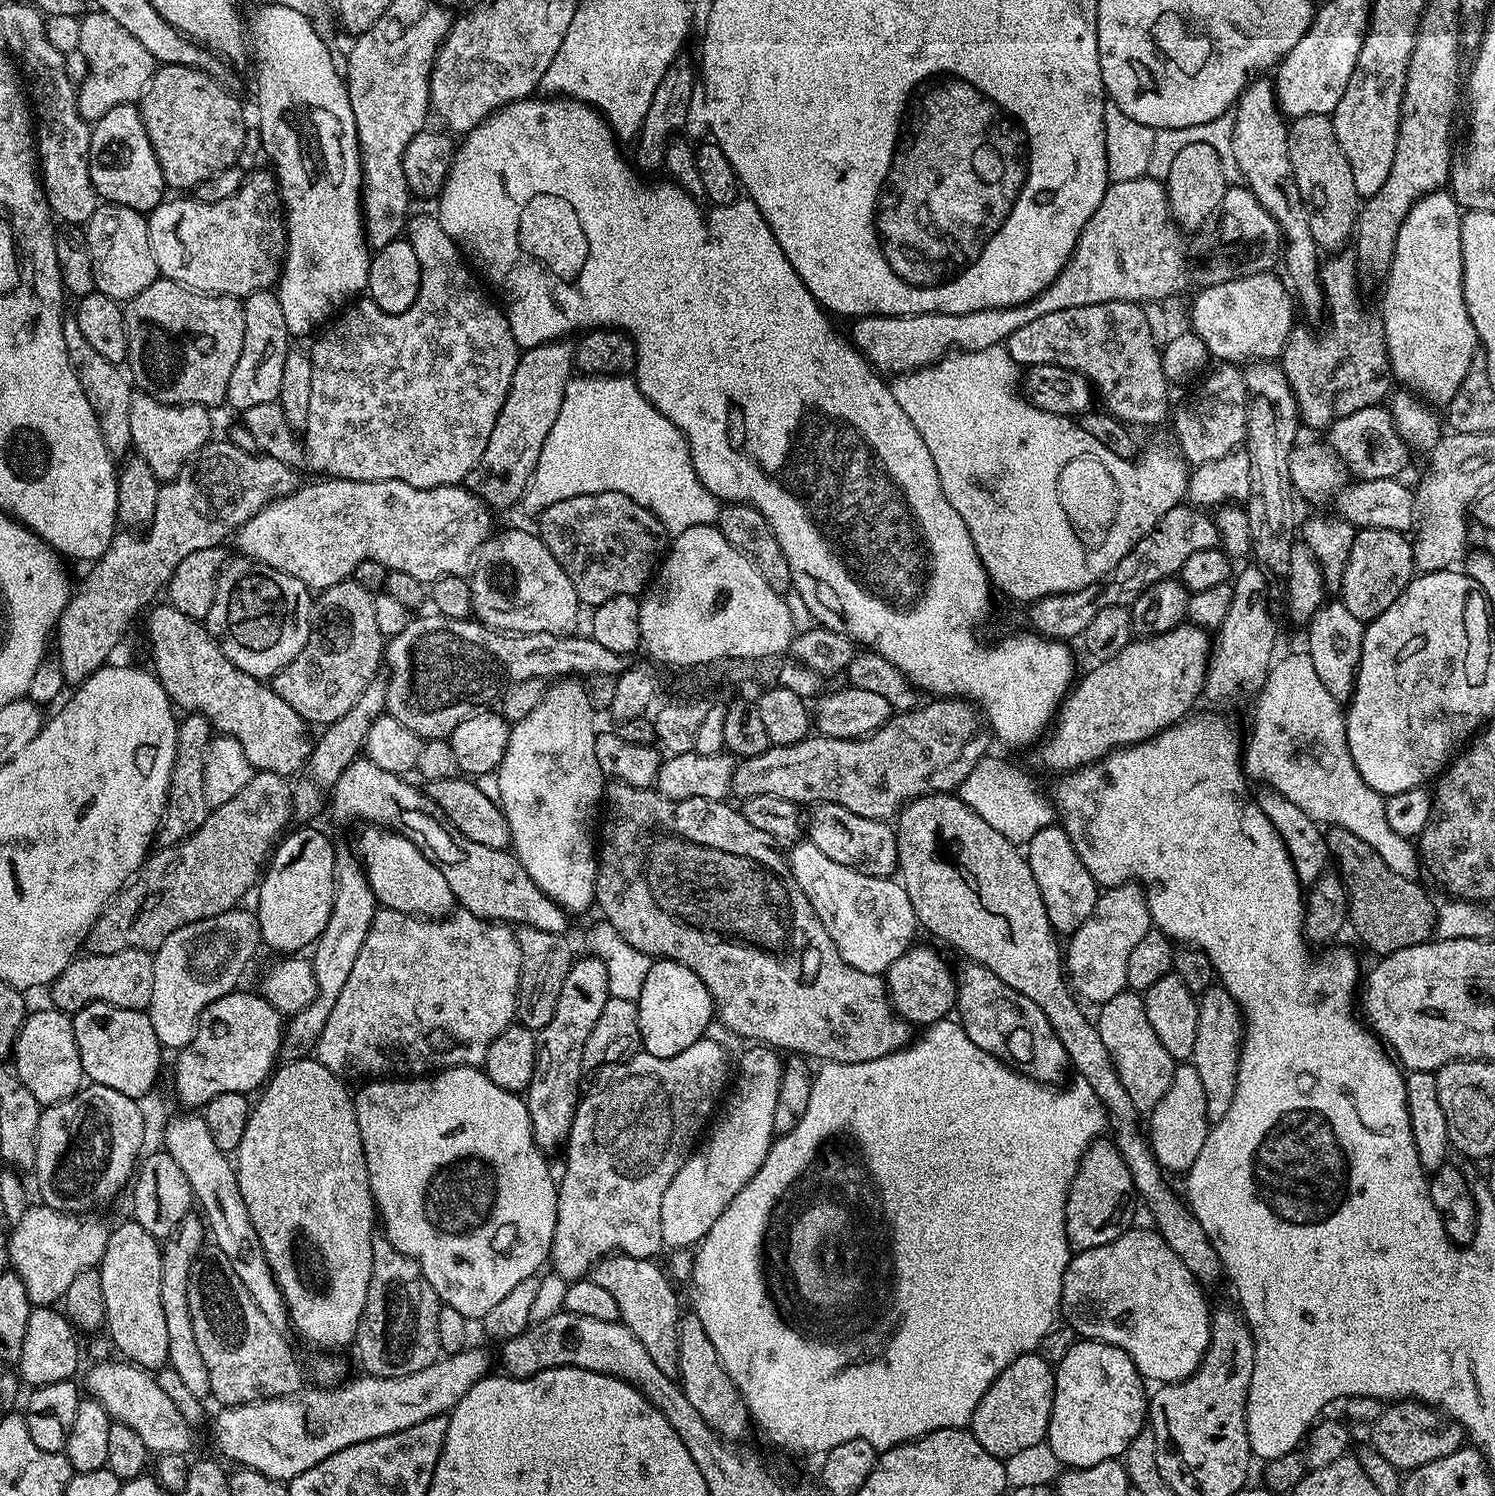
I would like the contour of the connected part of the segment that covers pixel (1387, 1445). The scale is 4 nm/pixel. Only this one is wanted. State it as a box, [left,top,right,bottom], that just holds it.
[1370,1400,1466,1470]

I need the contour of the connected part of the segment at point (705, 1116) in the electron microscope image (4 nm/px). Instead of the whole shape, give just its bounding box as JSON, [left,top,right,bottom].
[550,1038,730,1282]

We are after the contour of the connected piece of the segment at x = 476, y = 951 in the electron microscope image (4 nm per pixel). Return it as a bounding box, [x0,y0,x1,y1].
[314,907,522,1078]

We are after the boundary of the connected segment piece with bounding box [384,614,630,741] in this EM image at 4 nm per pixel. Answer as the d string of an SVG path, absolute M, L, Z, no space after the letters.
M439 614L432 616L417 615L402 634L391 637L384 650L386 661L387 715L398 718L406 730L414 730L425 741L442 740L451 737L454 726L462 722L473 712L483 709L491 702L499 701L511 684L526 682L535 676L541 678L564 678L569 674L577 674L589 678L595 674L619 676L630 667L628 656L614 654L614 650L606 650L606 646L594 642L591 635L569 634L555 636L545 632L527 634L509 634L503 630L487 628L475 618L455 620Z

